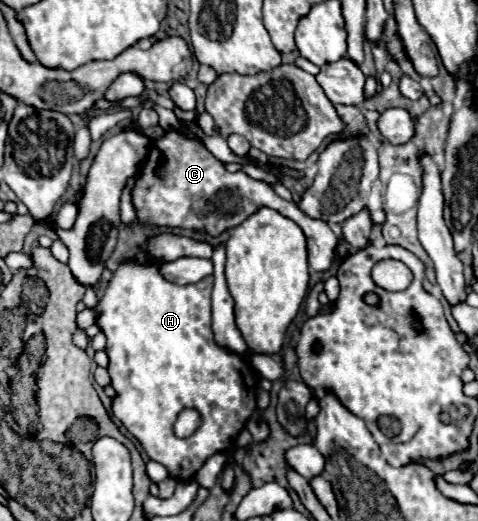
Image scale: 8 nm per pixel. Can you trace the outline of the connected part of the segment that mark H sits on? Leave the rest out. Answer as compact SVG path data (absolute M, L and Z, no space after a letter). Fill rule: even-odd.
M126 261L124 265L118 267L118 271L114 273L114 277L110 279L108 289L104 291L104 297L100 299L100 305L98 305L98 307L100 307L100 313L102 313L100 319L98 319L98 325L100 325L100 329L104 331L104 335L106 335L106 339L108 339L108 343L106 343L106 353L108 353L108 359L110 359L110 363L108 363L108 373L110 373L110 379L112 379L110 385L116 389L116 397L112 399L112 413L114 413L114 417L128 429L128 433L132 433L132 435L140 441L140 445L142 445L144 449L148 449L148 457L150 457L150 459L156 459L158 463L162 463L162 465L168 469L168 475L170 475L172 479L184 481L184 483L194 479L196 471L204 465L206 457L212 457L214 453L220 453L220 451L230 449L230 447L234 445L234 439L238 437L238 433L246 427L248 419L250 419L252 413L256 411L256 379L254 379L256 373L252 373L250 363L244 363L244 359L240 359L240 357L236 357L236 355L230 355L228 351L224 351L222 347L218 347L216 341L214 341L214 335L212 335L212 329L210 329L210 293L212 293L213 282L213 276L208 276L196 284L176 285L176 283L166 281L166 279L158 273L158 269L156 269L154 265L146 267L146 265L132 265L132 263ZM186 407L194 407L194 409L198 409L198 411L202 413L202 425L198 427L198 431L196 431L192 437L188 437L188 439L178 439L178 437L174 435L174 421L176 421L176 415L178 415L182 409L186 409Z

